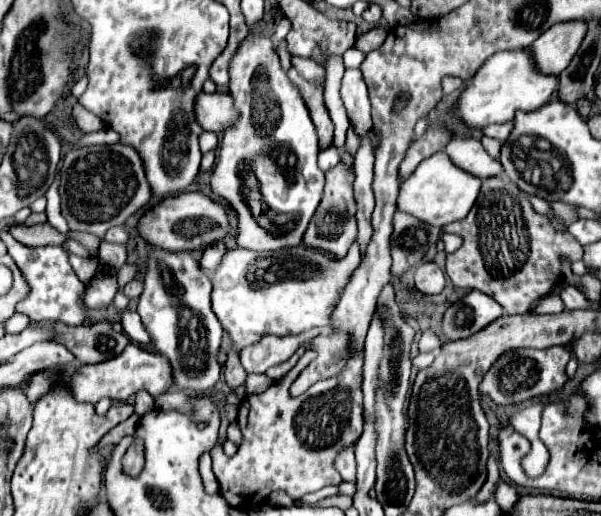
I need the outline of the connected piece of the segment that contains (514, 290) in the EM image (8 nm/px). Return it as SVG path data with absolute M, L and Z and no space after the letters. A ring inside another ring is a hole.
M504 175L484 179L480 195L478 195L476 203L472 205L472 211L468 213L468 217L446 225L444 231L456 233L464 239L462 247L446 257L446 273L448 273L450 281L456 287L478 289L478 291L490 295L494 301L498 301L504 307L504 311L508 315L528 313L534 299L550 293L552 287L556 287L556 283L560 283L560 277L562 277L560 255L566 255L572 261L582 259L582 245L576 243L576 239L572 239L568 233L558 235L556 231L552 231L552 225L548 223L548 219L544 219L540 213L536 213L532 209L532 205L528 203L526 195Z

